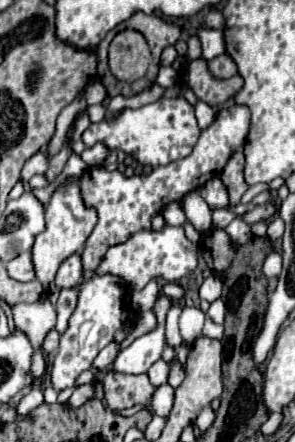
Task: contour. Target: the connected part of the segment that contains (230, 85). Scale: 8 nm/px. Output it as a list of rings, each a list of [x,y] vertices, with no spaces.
[[[200,58],[190,62],[188,66],[188,86],[198,96],[198,100],[210,106],[218,106],[232,100],[240,92],[240,88],[244,86],[244,78],[232,76],[228,80],[218,80],[208,72],[206,60]]]

